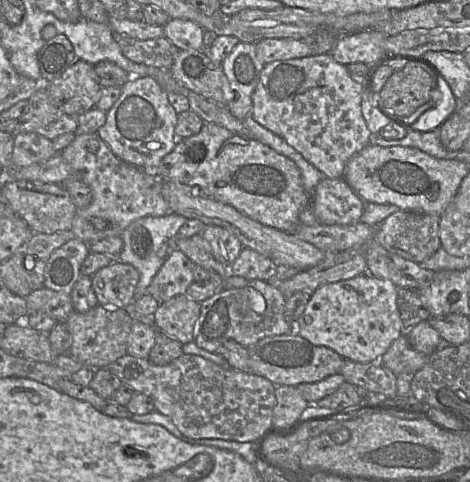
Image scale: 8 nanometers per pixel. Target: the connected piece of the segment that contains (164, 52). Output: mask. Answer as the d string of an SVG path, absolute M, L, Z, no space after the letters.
M113 33L123 55L134 63L169 70L179 49L165 36L139 40Z

